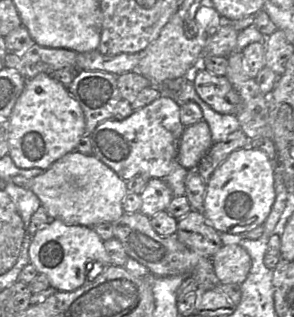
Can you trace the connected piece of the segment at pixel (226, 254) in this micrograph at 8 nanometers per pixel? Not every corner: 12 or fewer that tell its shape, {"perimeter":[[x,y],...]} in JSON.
{"perimeter":[[223,245],[212,257],[221,284],[242,284],[251,257],[240,245]]}

